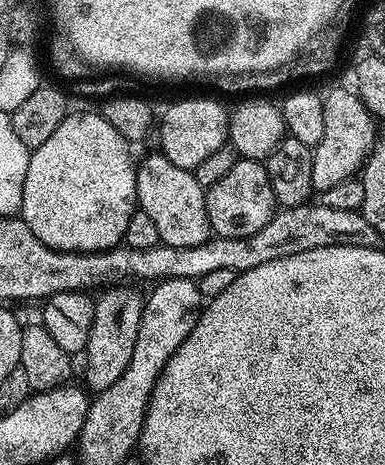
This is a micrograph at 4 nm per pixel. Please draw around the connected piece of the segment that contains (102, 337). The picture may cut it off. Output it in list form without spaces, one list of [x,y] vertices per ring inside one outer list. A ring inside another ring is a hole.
[[[131,285],[112,286],[96,298],[93,327],[84,349],[85,358],[87,357],[85,383],[90,392],[98,393],[111,387],[124,374],[133,357],[145,302],[142,292],[133,288],[135,287]]]

